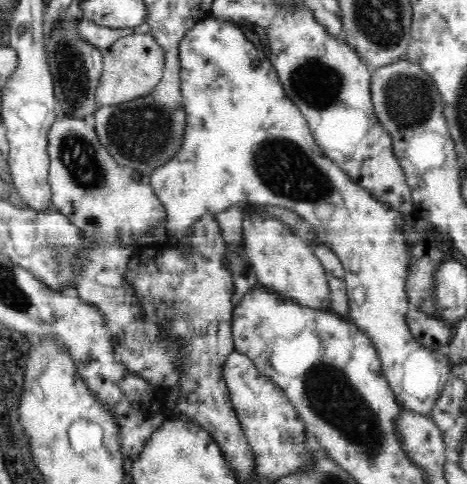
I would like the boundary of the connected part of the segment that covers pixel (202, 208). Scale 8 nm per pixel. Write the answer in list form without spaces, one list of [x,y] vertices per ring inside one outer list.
[[[213,16],[206,17],[201,22],[198,22],[194,27],[191,27],[187,34],[180,38],[178,42],[178,60],[180,63],[180,84],[182,96],[184,98],[185,110],[188,117],[187,134],[185,136],[182,150],[176,158],[172,158],[163,167],[157,168],[152,174],[149,182],[151,187],[164,209],[164,224],[167,228],[170,237],[182,238],[189,230],[190,226],[198,224],[198,220],[204,216],[216,216],[217,214],[226,212],[229,208],[243,206],[244,204],[256,204],[262,207],[272,206],[290,209],[292,212],[297,212],[304,220],[312,226],[317,234],[318,240],[323,240],[324,245],[334,251],[341,260],[345,268],[345,277],[343,281],[347,284],[347,299],[348,299],[348,319],[358,327],[362,332],[366,333],[374,348],[376,349],[378,358],[381,362],[382,372],[394,398],[399,404],[413,410],[428,415],[430,408],[434,406],[434,402],[438,400],[443,386],[450,378],[450,366],[448,366],[447,355],[444,352],[432,351],[420,344],[413,336],[407,323],[407,314],[409,311],[408,299],[406,298],[406,289],[404,289],[404,280],[408,274],[408,244],[403,236],[403,221],[400,214],[384,207],[382,203],[370,195],[360,186],[352,183],[348,176],[344,174],[332,163],[330,159],[324,156],[320,147],[316,144],[311,130],[307,125],[307,120],[302,114],[302,111],[296,107],[296,104],[287,96],[284,91],[283,84],[279,79],[277,70],[270,62],[270,56],[263,51],[263,46],[257,39],[244,32],[238,23],[216,19]]]

